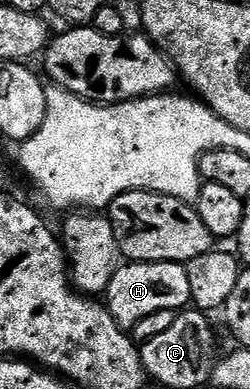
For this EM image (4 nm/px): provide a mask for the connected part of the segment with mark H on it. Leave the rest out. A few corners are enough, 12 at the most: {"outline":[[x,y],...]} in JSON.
{"outline":[[123,263],[104,293],[133,330],[190,304],[186,265]]}

